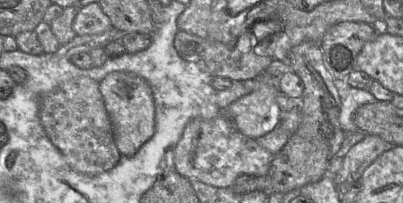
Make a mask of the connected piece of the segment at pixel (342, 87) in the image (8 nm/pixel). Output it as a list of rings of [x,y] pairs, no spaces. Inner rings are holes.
[[[335,79],[334,85],[341,99],[339,122],[343,125],[344,132],[361,131],[353,121],[354,112],[360,106],[373,103],[377,99],[369,90],[361,90],[350,86],[345,79]]]

